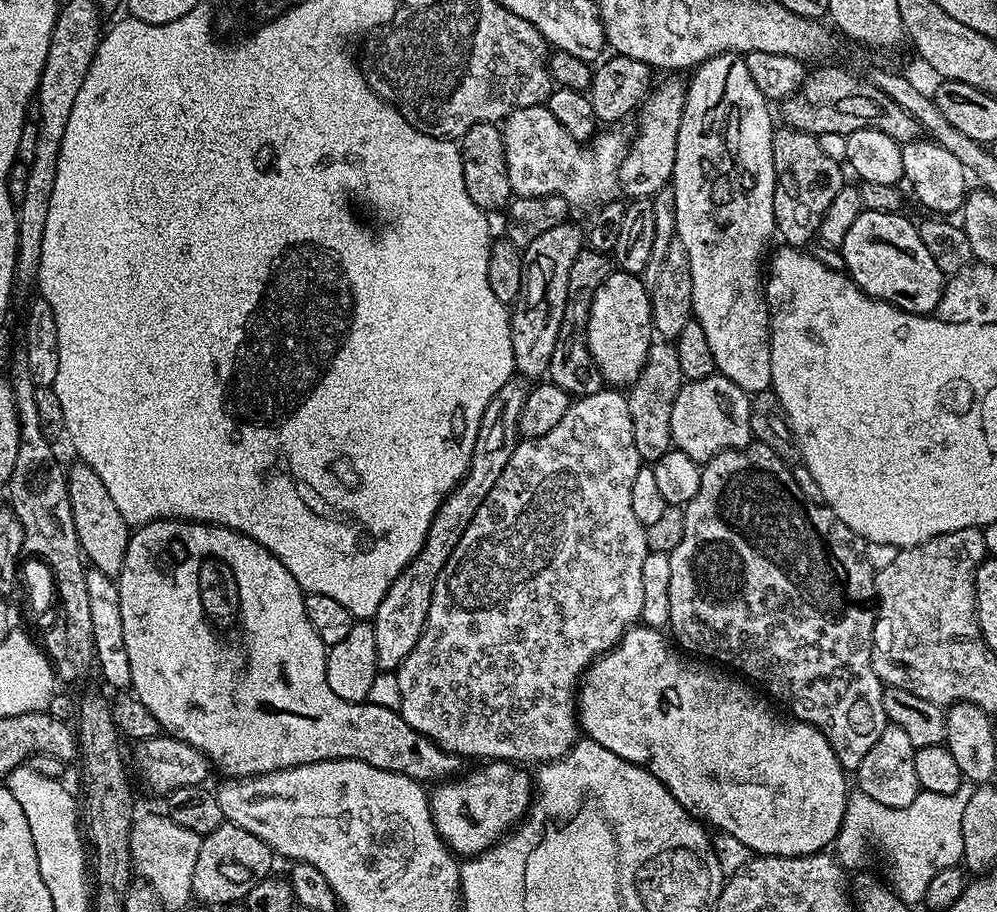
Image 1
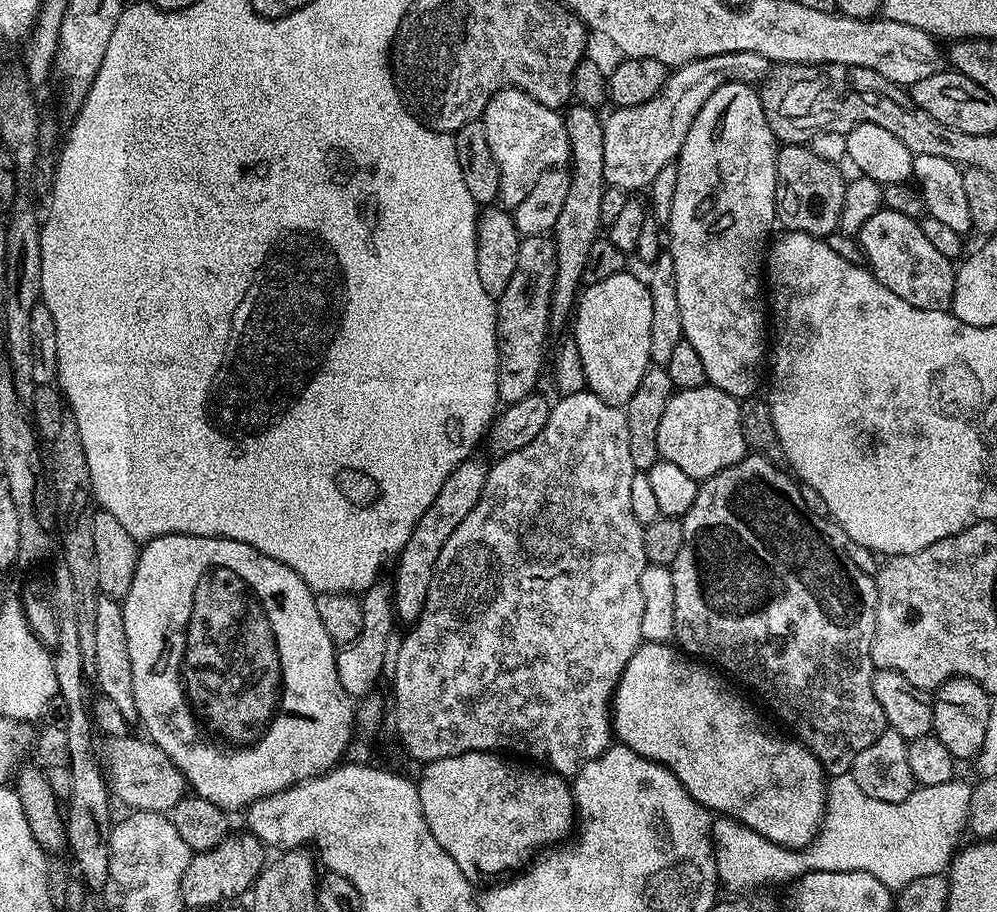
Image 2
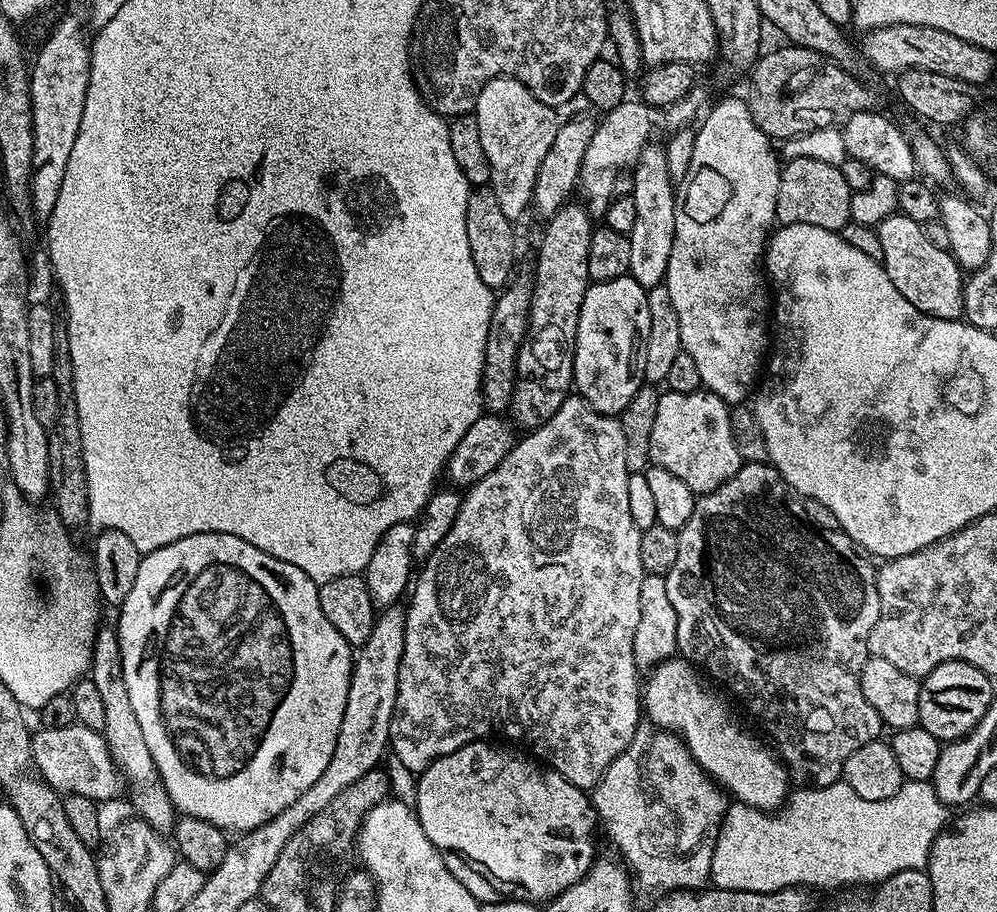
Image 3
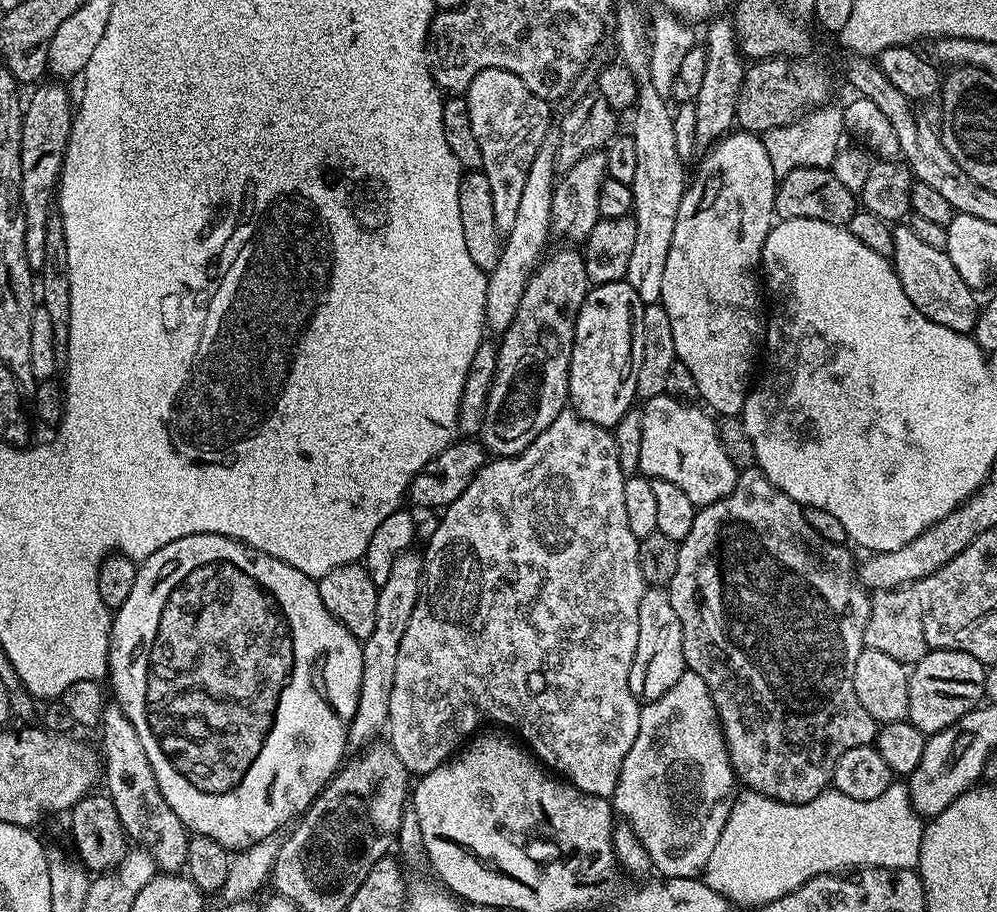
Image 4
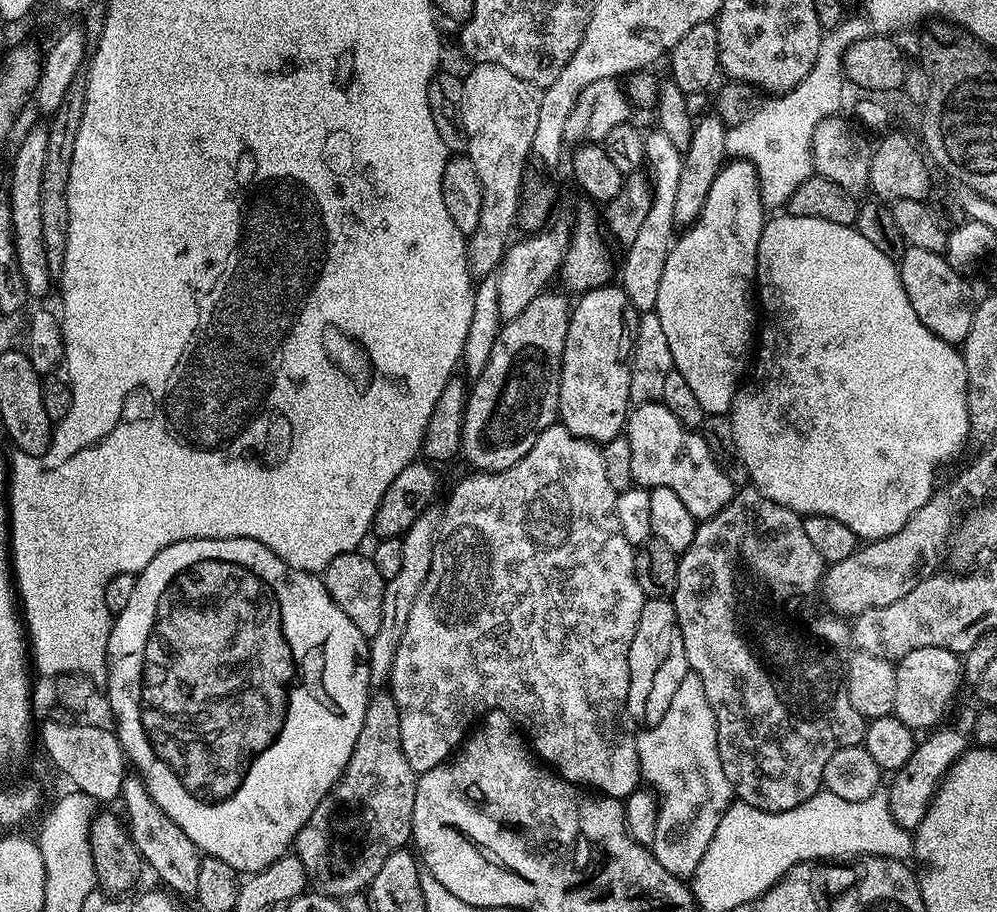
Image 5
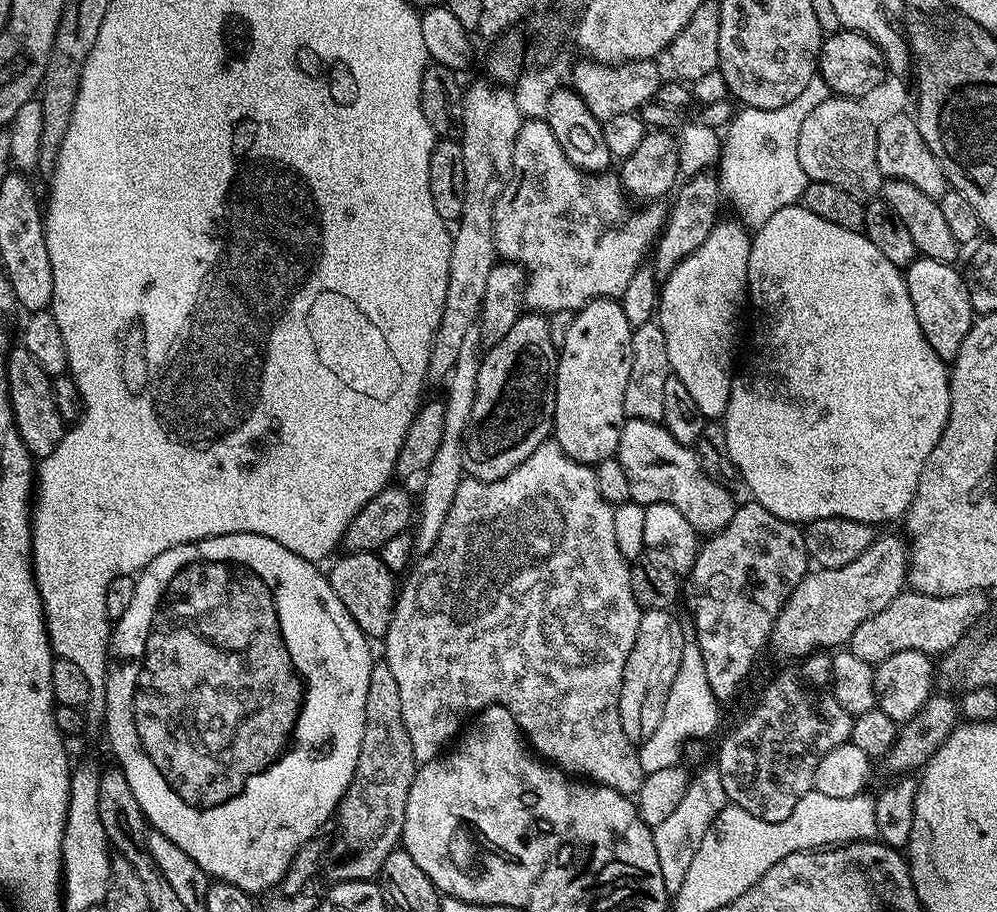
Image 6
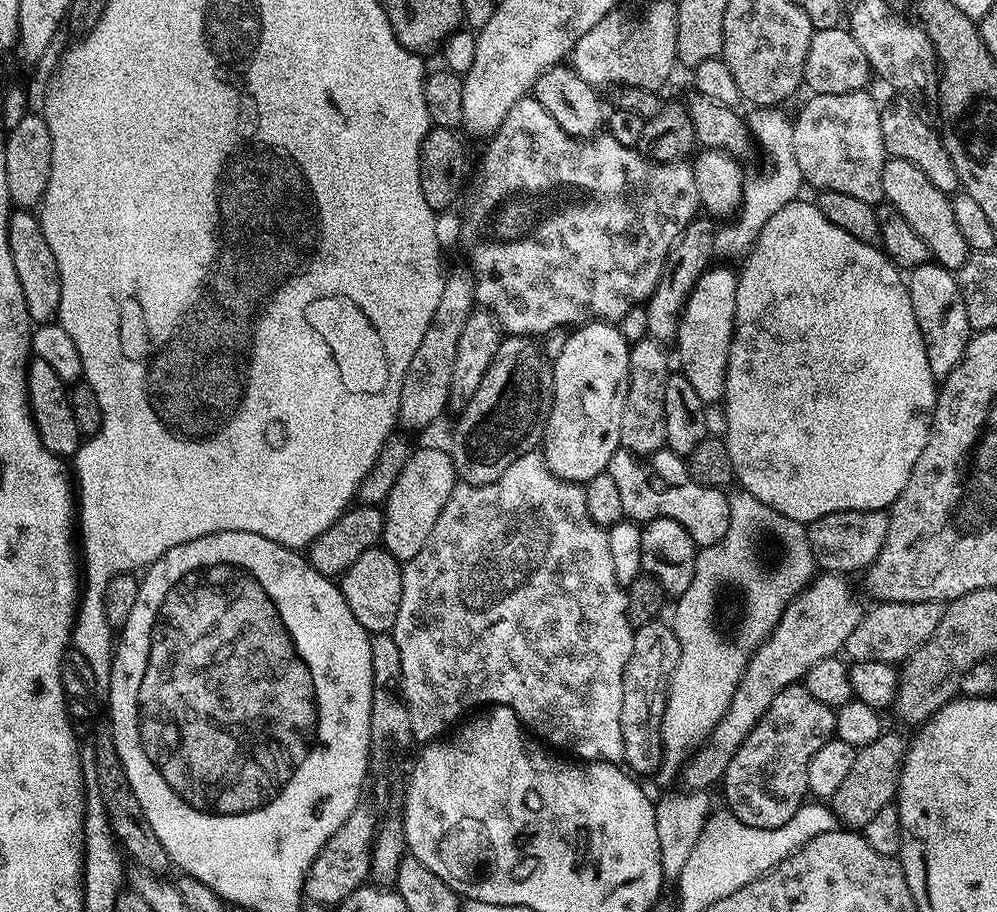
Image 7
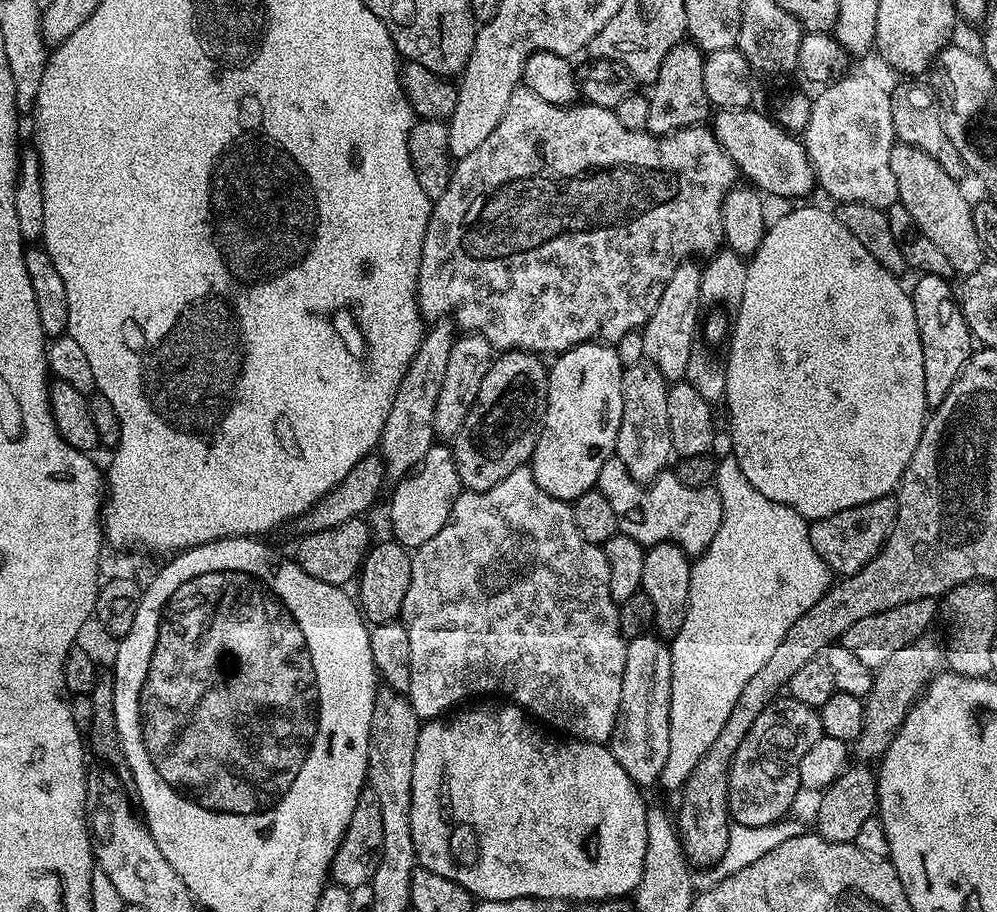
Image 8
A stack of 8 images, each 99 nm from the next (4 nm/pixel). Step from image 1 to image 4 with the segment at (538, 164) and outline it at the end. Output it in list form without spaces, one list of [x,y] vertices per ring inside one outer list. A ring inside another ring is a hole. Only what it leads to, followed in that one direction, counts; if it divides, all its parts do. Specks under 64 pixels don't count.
[[[487,68],[473,78],[466,93],[470,110],[470,126],[474,126],[474,138],[478,138],[478,150],[482,150],[482,170],[490,178],[490,194],[494,198],[494,222],[497,233],[507,234],[514,226],[518,202],[526,186],[526,174],[530,174],[530,162],[542,142],[550,135],[548,123],[552,120],[549,101],[538,98],[510,70]]]

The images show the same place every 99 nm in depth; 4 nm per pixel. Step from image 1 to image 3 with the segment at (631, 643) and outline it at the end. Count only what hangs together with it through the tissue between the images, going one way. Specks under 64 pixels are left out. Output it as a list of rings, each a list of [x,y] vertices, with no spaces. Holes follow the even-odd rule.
[[[683,658],[662,660],[655,665],[652,674],[653,676],[646,680],[642,688],[643,715],[647,719],[649,716],[652,719],[649,721],[655,727],[663,728],[665,732],[676,733],[684,741],[684,745],[690,750],[693,758],[696,759],[696,767],[704,771],[705,777],[713,776],[716,779],[713,781],[723,788],[733,801],[761,808],[764,812],[779,809],[790,795],[790,787],[788,788],[790,777],[783,760],[777,757],[775,751],[763,739],[760,741],[758,737],[751,736],[736,721],[731,706],[714,689],[704,685],[705,677],[698,671],[697,665],[693,661]]]

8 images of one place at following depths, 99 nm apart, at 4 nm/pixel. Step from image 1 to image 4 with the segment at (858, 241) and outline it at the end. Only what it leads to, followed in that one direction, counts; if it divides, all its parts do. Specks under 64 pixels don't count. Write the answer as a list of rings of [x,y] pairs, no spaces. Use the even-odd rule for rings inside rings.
[[[911,226],[893,227],[892,233],[894,254],[890,259],[902,282],[902,290],[906,290],[906,298],[910,298],[910,302],[930,318],[930,322],[938,322],[938,326],[946,326],[955,332],[971,333],[978,315],[977,293],[962,280],[945,249],[922,242]]]

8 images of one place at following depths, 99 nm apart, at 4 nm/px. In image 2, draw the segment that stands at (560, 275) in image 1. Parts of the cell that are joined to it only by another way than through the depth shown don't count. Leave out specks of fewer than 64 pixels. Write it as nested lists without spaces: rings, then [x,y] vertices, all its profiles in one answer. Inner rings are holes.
[[[551,235],[525,236],[520,241],[518,266],[510,286],[496,300],[496,341],[500,351],[498,394],[505,405],[522,402],[537,391],[540,371],[545,371],[544,347],[552,324],[552,291],[556,277],[556,241]]]

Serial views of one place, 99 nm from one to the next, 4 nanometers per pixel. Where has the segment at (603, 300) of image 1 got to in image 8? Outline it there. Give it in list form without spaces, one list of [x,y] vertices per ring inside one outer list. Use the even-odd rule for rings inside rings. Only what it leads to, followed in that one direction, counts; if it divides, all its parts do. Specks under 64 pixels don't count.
[[[608,342],[579,344],[559,353],[548,368],[548,397],[540,426],[540,437],[532,451],[530,467],[534,482],[559,500],[575,502],[579,496],[593,491],[604,463],[616,450],[618,426],[622,422],[622,378],[624,364],[615,347]]]

